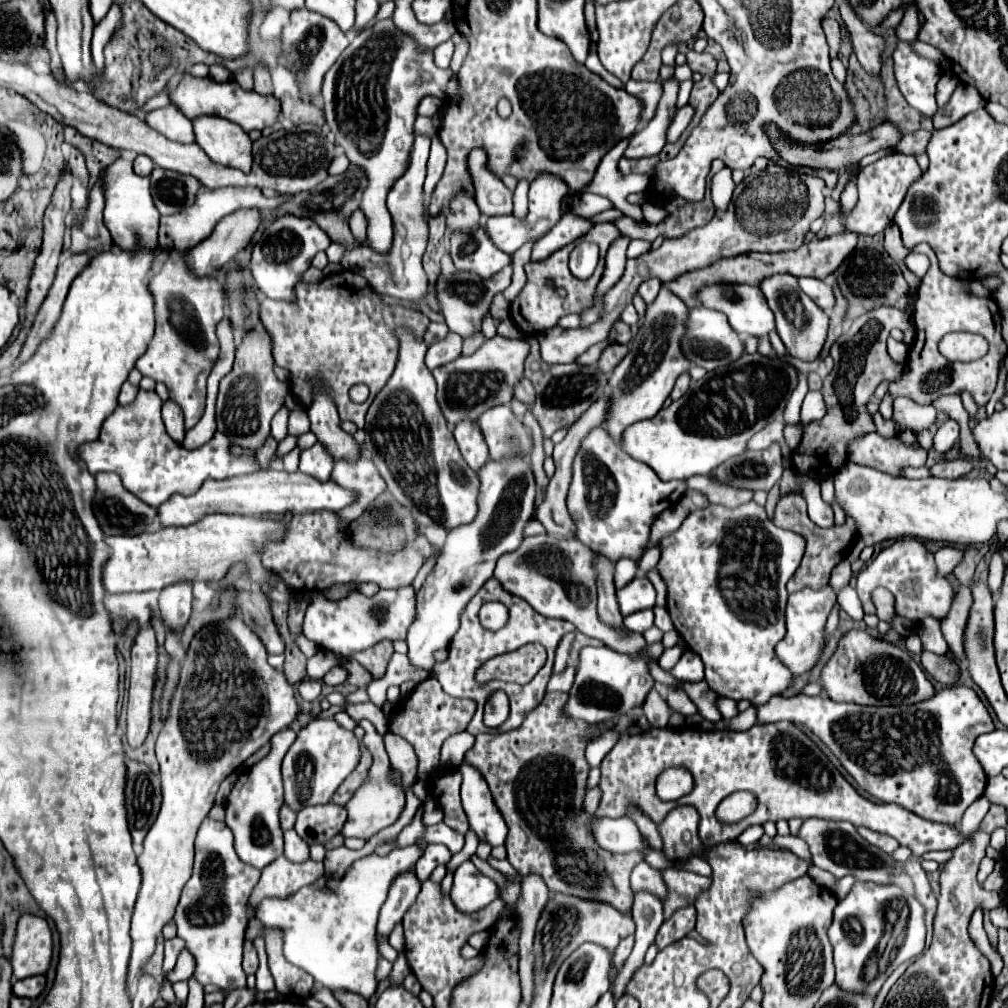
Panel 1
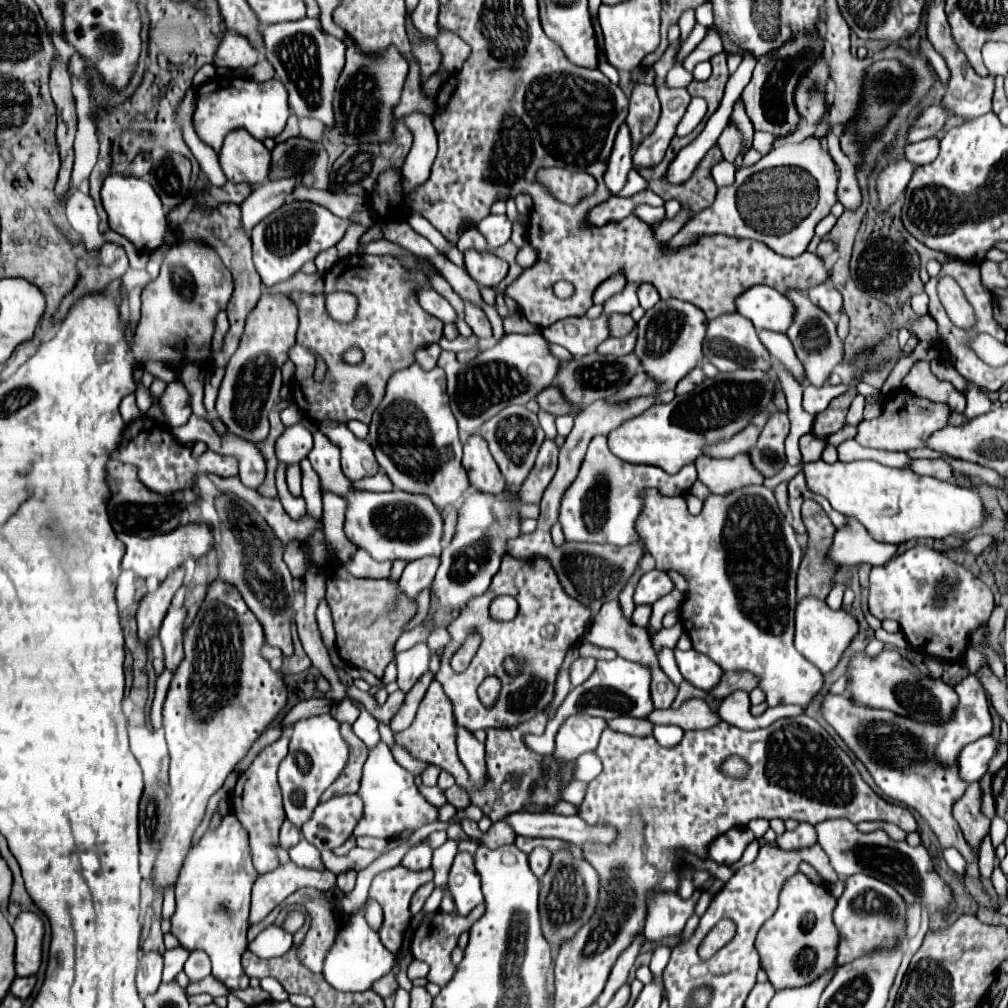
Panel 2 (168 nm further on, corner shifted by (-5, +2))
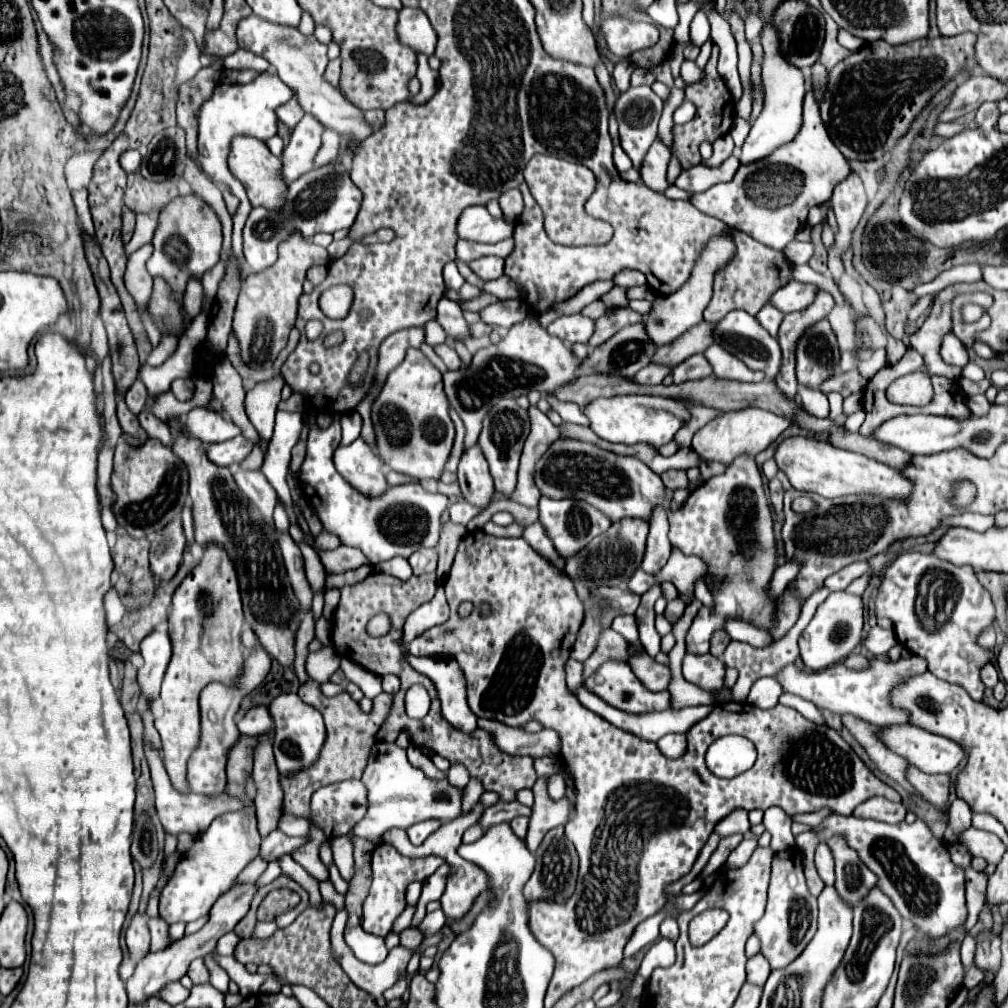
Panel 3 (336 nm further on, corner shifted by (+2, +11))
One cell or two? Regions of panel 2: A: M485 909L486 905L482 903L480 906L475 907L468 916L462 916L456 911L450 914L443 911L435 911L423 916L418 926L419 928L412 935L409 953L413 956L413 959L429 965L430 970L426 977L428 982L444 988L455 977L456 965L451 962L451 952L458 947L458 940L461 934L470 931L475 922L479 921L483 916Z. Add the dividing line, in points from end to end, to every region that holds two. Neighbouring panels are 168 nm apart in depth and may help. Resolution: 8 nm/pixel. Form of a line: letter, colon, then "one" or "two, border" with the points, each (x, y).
A: one

